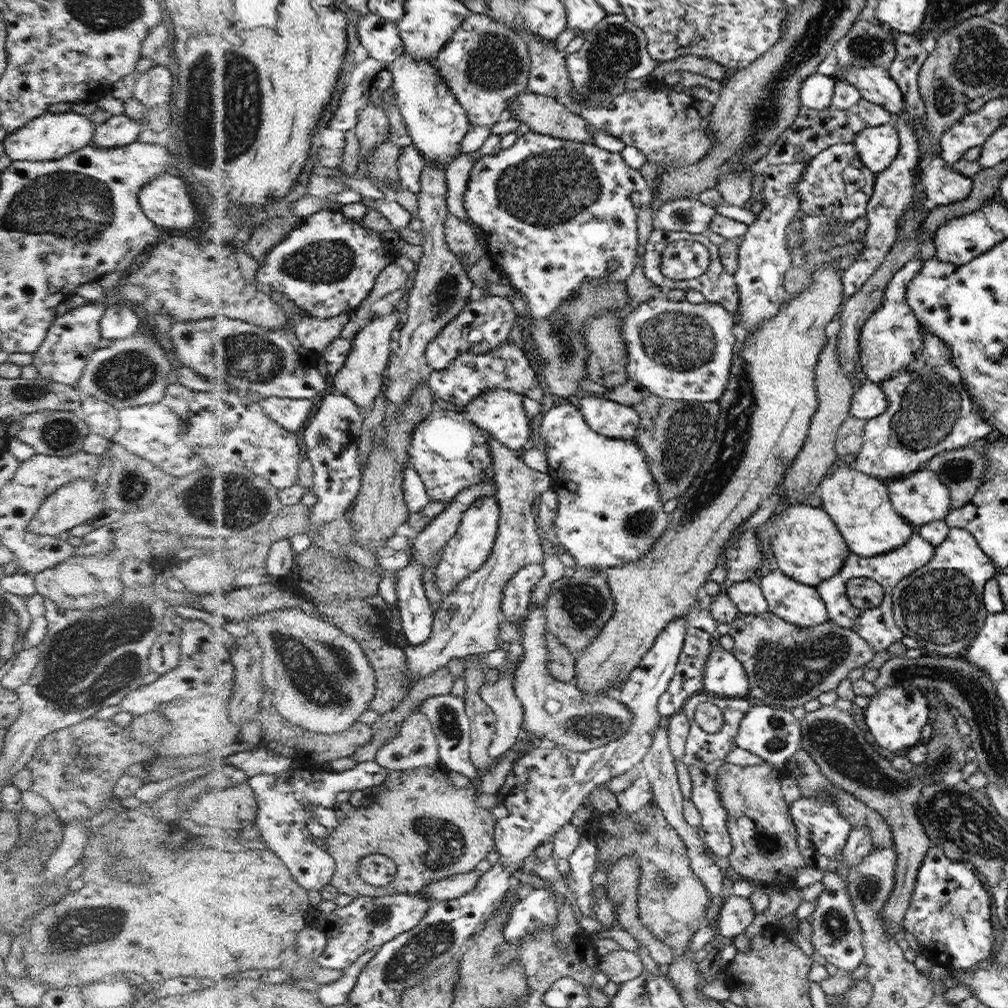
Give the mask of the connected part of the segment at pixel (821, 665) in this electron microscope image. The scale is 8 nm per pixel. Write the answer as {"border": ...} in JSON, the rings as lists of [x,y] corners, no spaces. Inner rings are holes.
{"border":[[[770,611],[758,615],[740,612],[730,623],[727,634],[734,640],[732,655],[742,663],[748,675],[749,696],[764,702],[764,705],[784,710],[803,706],[805,702],[814,700],[824,692],[836,691],[840,683],[848,678],[850,671],[869,665],[874,658],[873,647],[861,635],[852,632],[851,628],[842,628],[831,620],[818,626],[802,628],[778,618]]]}

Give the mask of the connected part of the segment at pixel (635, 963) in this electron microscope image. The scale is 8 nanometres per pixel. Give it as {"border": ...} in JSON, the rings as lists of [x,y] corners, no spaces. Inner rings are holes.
{"border":[[[618,948],[602,955],[598,971],[615,983],[625,983],[638,977],[644,970],[640,957],[634,952]]]}

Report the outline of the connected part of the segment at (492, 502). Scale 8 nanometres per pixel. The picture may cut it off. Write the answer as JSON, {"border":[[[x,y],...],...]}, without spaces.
{"border":[[[483,496],[469,506],[462,515],[462,524],[456,536],[443,551],[442,560],[436,566],[436,583],[441,594],[450,594],[464,578],[476,572],[486,562],[495,543],[498,525],[499,504],[494,496]]]}

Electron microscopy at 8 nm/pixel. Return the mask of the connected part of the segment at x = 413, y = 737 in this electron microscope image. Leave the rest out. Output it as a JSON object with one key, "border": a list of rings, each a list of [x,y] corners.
{"border":[[[422,705],[414,711],[414,714],[402,724],[400,734],[389,743],[382,746],[376,760],[390,771],[416,770],[418,768],[433,767],[443,768],[441,760],[441,743],[434,731],[434,724],[422,711]]]}

